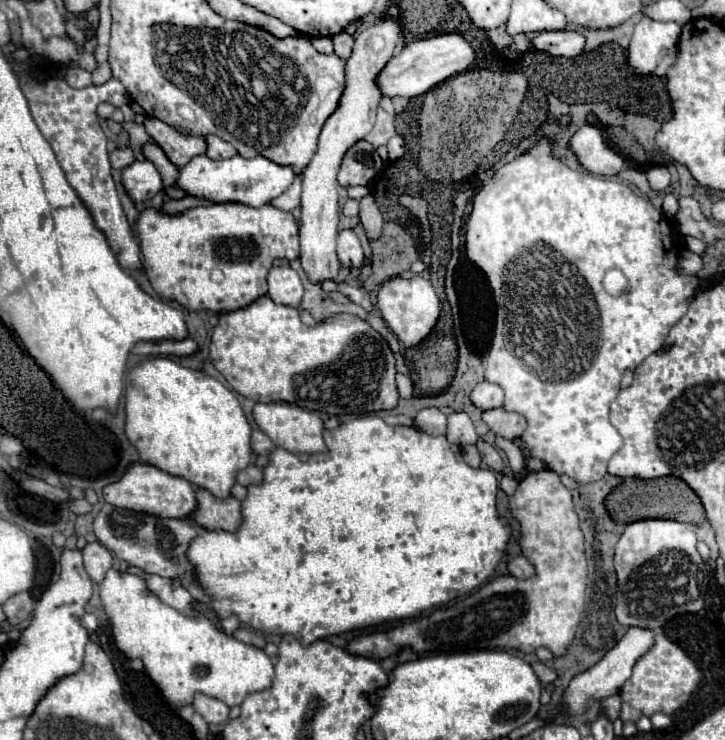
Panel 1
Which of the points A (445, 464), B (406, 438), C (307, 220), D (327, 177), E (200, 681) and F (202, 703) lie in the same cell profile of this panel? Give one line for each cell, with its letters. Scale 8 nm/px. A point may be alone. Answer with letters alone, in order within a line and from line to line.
A B
C D
E
F

